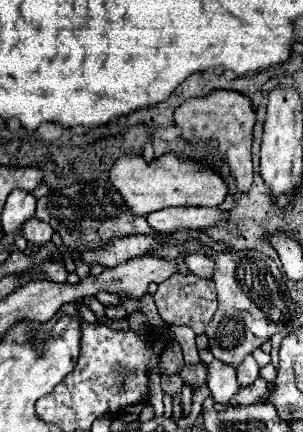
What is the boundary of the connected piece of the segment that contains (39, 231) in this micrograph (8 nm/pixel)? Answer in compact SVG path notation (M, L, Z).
M32 217L32 219L28 219L28 221L22 225L22 233L24 233L24 237L26 237L30 243L36 243L36 245L42 247L42 245L46 245L46 243L50 241L50 237L52 237L52 227L50 227L48 223Z

